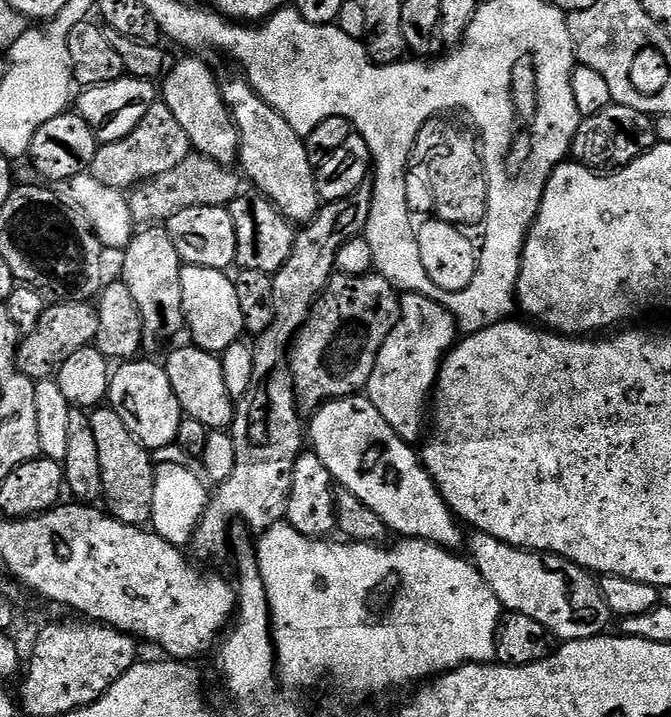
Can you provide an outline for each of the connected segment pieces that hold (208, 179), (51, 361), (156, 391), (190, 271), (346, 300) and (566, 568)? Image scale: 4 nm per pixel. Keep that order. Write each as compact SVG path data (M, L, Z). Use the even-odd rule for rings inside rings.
M193 154L187 156L174 170L166 170L166 174L158 174L158 178L145 180L131 189L128 196L128 205L132 217L137 225L152 226L157 222L167 222L175 212L181 212L194 206L218 206L219 208L231 205L237 196L241 195L241 177L232 173L231 167L219 164L206 156Z
M61 299L60 304L49 303L45 307L42 318L38 318L38 326L21 339L18 349L20 371L25 372L31 380L46 380L55 377L62 362L70 358L78 350L89 347L92 339L100 336L100 314L95 303L88 304L87 299Z
M132 358L121 368L112 373L112 381L108 387L107 403L126 422L126 430L134 434L140 445L149 453L156 454L159 448L168 448L178 441L178 430L186 419L182 406L178 402L178 394L174 394L174 386L170 386L170 378L166 374L163 363L155 364L145 358Z
M193 264L181 267L182 306L187 331L192 331L191 343L207 352L221 353L245 335L242 306L238 306L235 279L219 268L203 268Z
M333 275L323 296L317 300L304 327L296 334L290 349L292 380L296 384L296 407L301 413L311 414L330 400L363 393L370 374L374 374L374 362L378 362L378 350L390 334L392 325L400 317L400 296L397 289L382 275L365 276Z
M476 532L473 537L466 544L467 549L472 550L470 559L482 578L486 578L490 590L494 590L501 609L526 614L526 618L542 622L542 626L546 626L546 630L550 630L560 642L589 640L609 631L608 623L613 623L613 614L606 606L606 598L602 598L597 577L588 569L580 568L574 562L550 552L529 552L526 548L515 548L485 532Z

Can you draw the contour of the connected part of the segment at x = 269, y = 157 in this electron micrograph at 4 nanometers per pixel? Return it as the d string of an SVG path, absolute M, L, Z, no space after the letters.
M247 79L224 80L222 91L224 101L232 111L232 120L240 135L238 153L239 167L244 167L243 175L252 179L252 184L259 195L264 196L278 211L291 220L293 225L303 226L320 213L322 201L316 185L316 168L306 154L304 137L298 135L270 106L252 89Z

